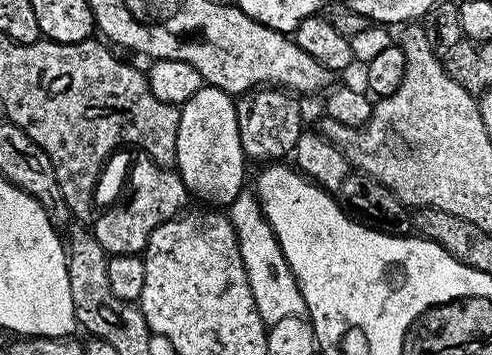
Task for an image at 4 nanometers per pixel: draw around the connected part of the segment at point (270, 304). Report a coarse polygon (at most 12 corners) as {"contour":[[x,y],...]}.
{"contour":[[243,192],[227,213],[266,324],[305,314],[299,284]]}

